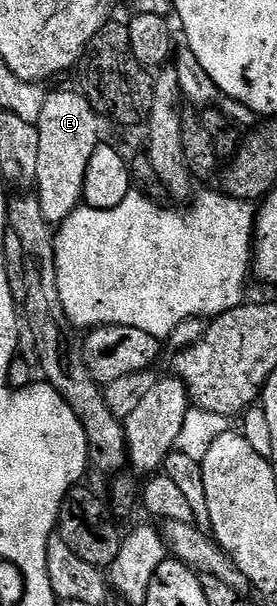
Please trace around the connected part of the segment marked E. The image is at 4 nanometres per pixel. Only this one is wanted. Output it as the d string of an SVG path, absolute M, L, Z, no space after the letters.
M51 91L47 95L37 122L40 134L40 163L36 166L36 195L40 210L44 210L46 223L51 226L62 224L83 203L84 174L100 143L98 123L98 113L86 101L81 91Z

